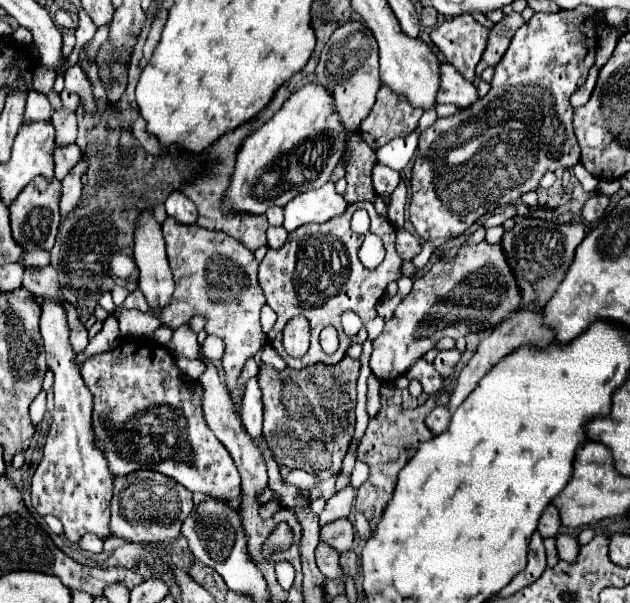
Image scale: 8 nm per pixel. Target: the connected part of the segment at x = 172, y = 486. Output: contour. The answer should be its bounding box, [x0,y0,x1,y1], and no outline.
[112,471,192,541]

